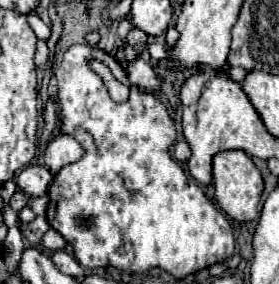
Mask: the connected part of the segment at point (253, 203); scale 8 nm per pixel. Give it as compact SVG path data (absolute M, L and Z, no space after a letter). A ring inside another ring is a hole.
M227 150L219 152L213 158L213 186L215 186L215 198L225 214L229 214L233 220L249 222L259 216L259 200L263 192L263 178L259 170L255 168L253 160L243 150Z

